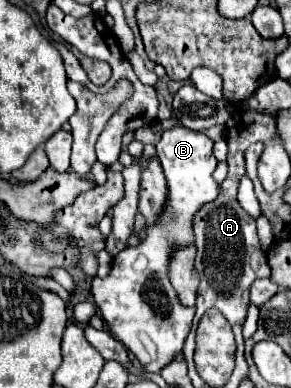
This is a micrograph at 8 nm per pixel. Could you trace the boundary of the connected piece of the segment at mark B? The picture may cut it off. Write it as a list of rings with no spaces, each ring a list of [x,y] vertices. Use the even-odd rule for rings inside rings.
[[[185,126],[165,130],[157,142],[157,158],[167,180],[165,208],[147,228],[145,238],[137,246],[119,252],[113,258],[109,276],[97,276],[91,290],[109,332],[135,354],[147,372],[159,372],[183,352],[195,308],[187,308],[179,302],[179,296],[169,282],[169,262],[177,248],[193,244],[195,214],[203,204],[213,202],[219,194],[219,184],[213,180],[217,166],[213,140],[205,132],[187,130]]]

